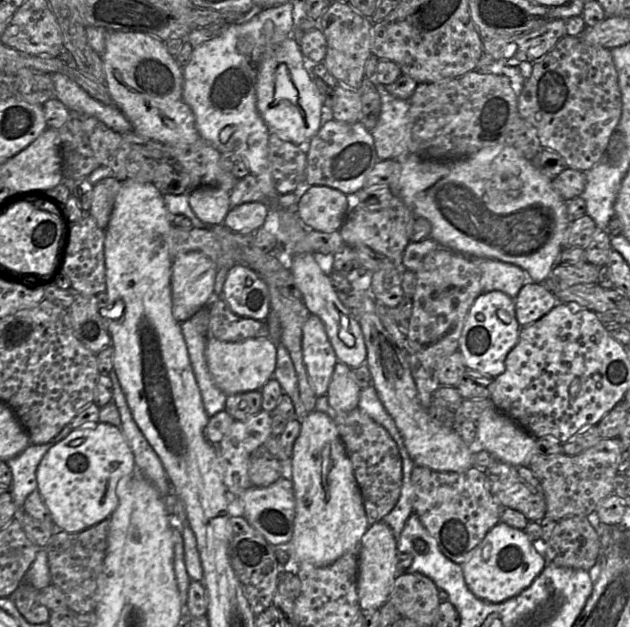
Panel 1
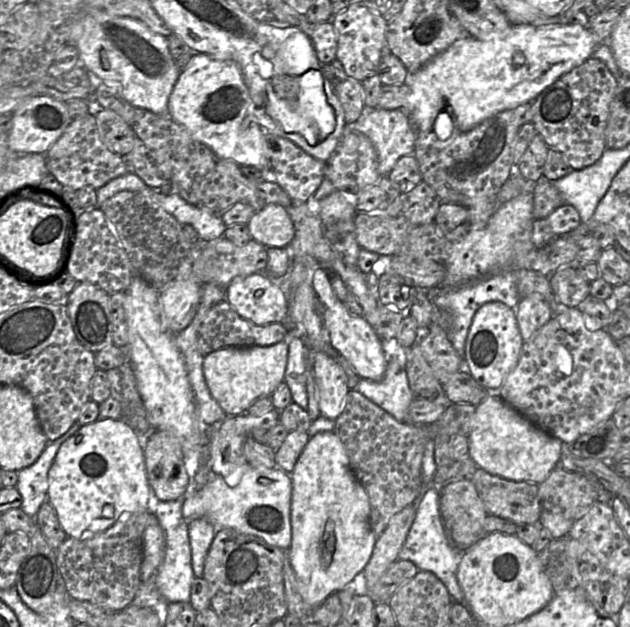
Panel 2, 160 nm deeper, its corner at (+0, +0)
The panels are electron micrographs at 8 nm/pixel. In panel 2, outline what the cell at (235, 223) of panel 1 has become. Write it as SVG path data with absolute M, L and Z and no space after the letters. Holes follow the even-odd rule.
M268 204L256 211L247 223L251 239L265 247L289 248L294 235L294 224L287 208Z

